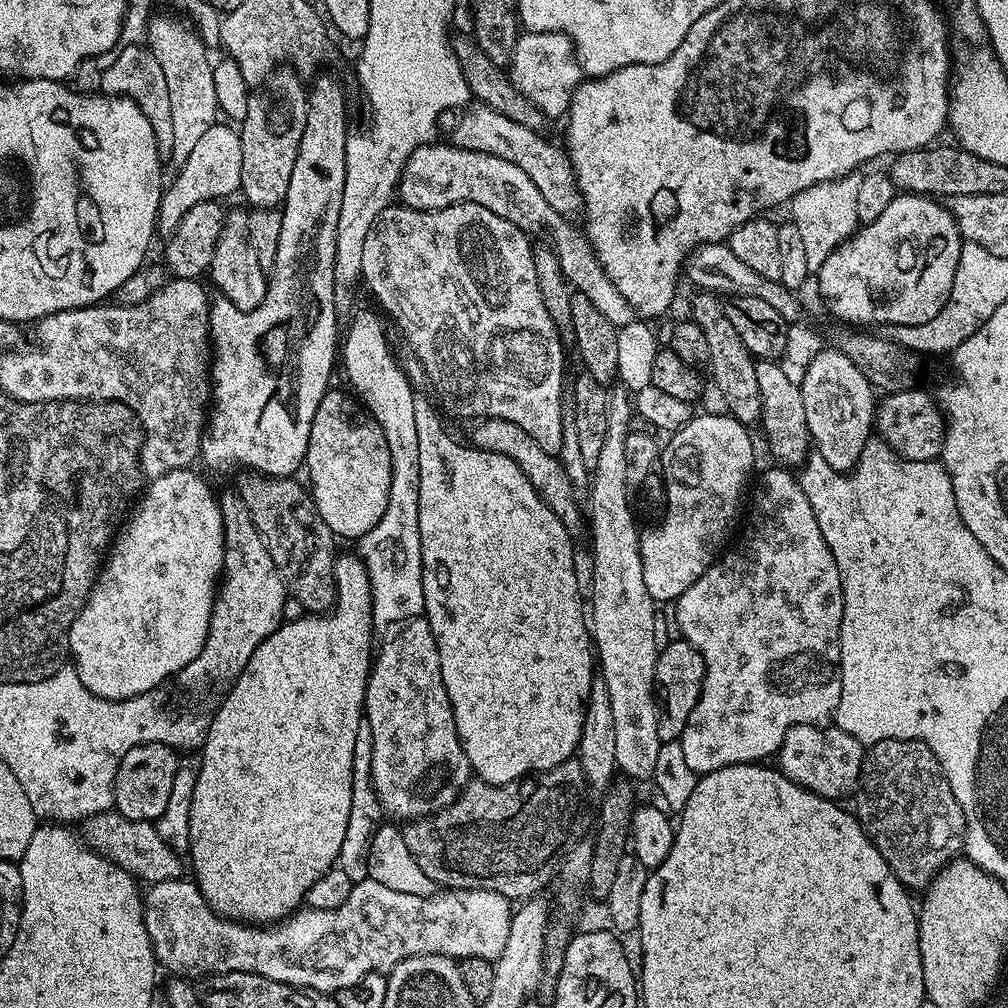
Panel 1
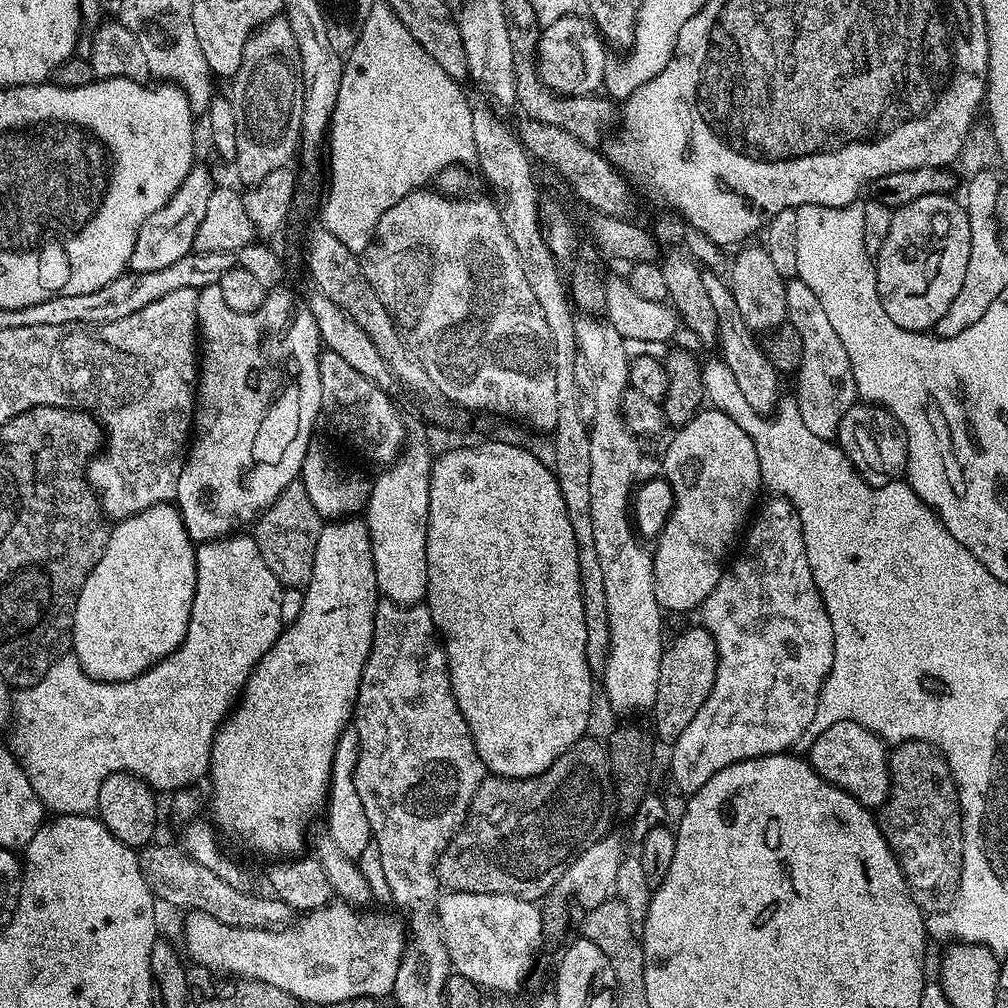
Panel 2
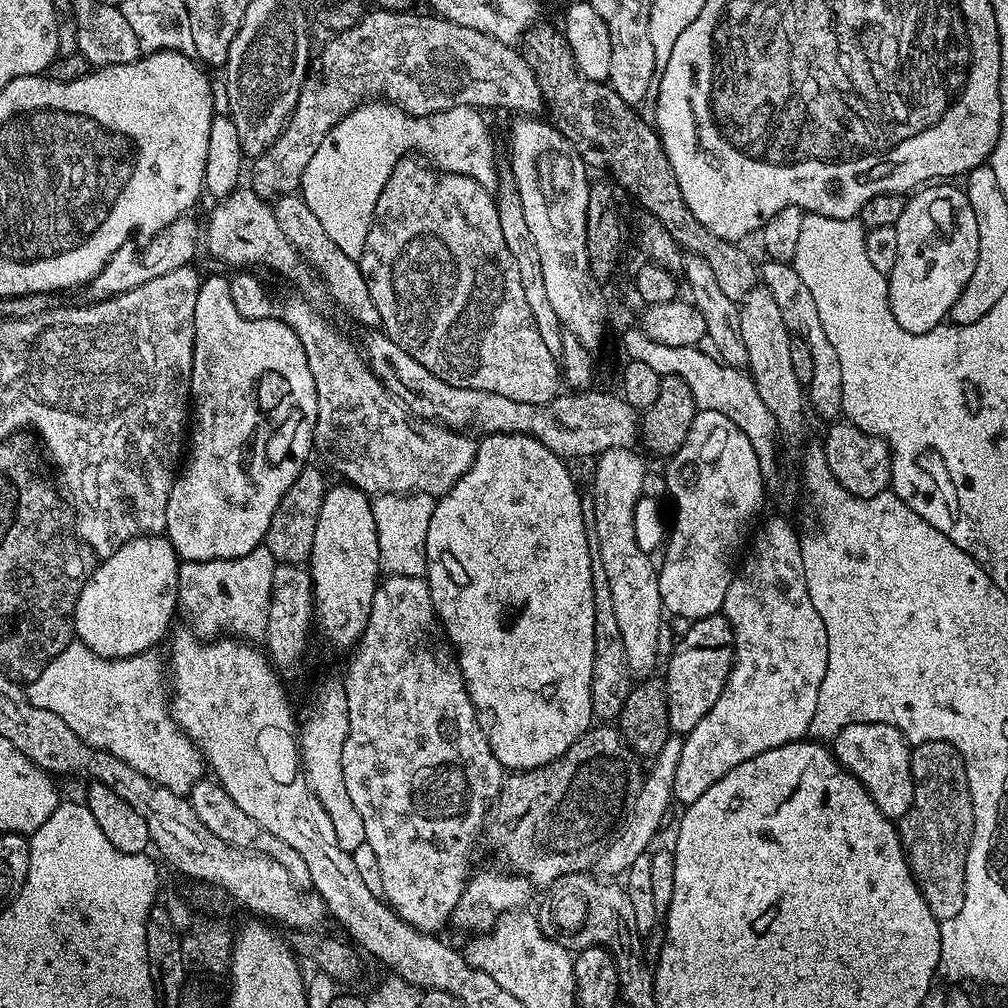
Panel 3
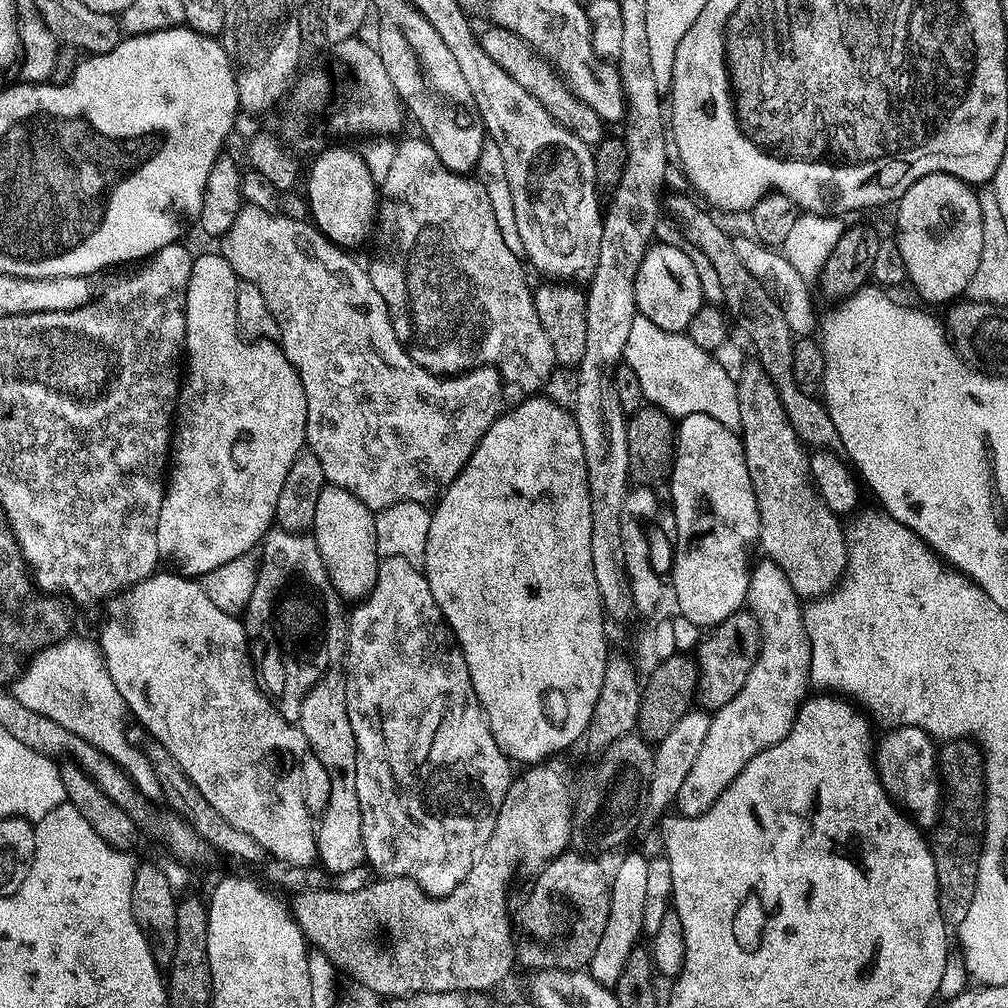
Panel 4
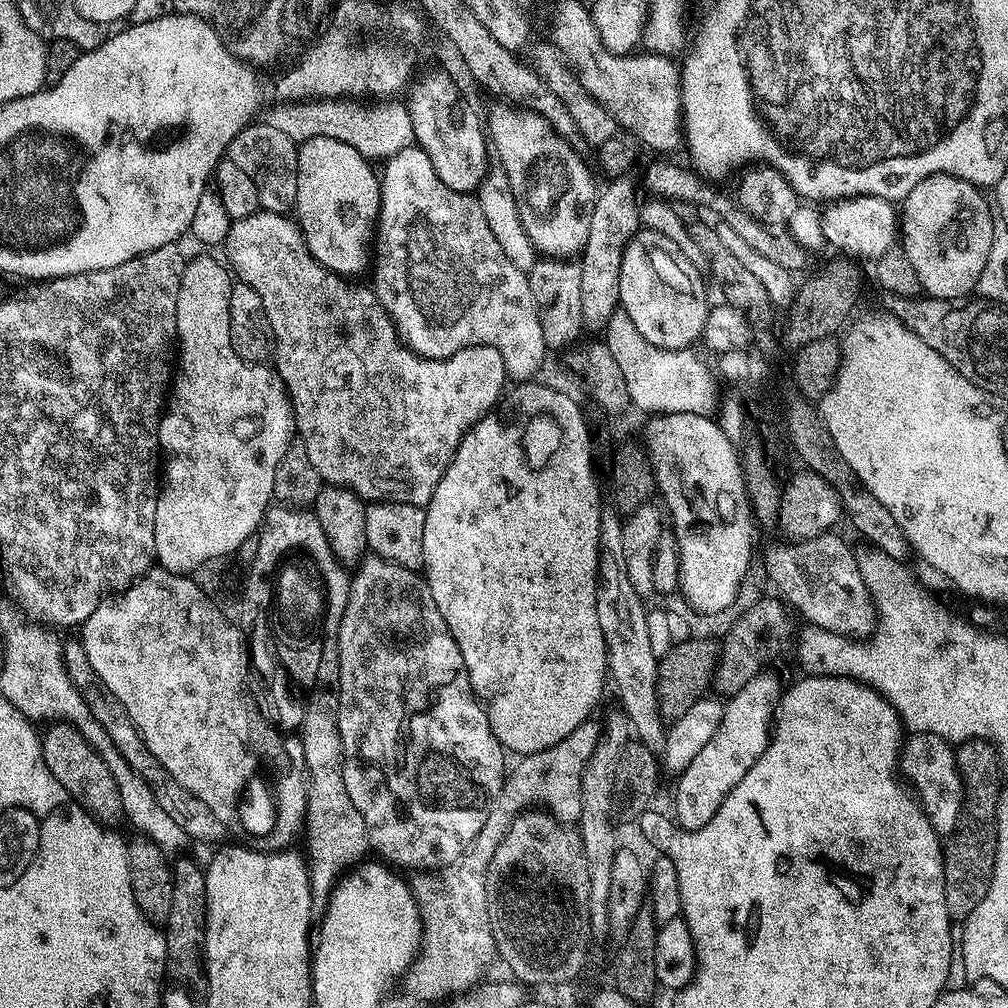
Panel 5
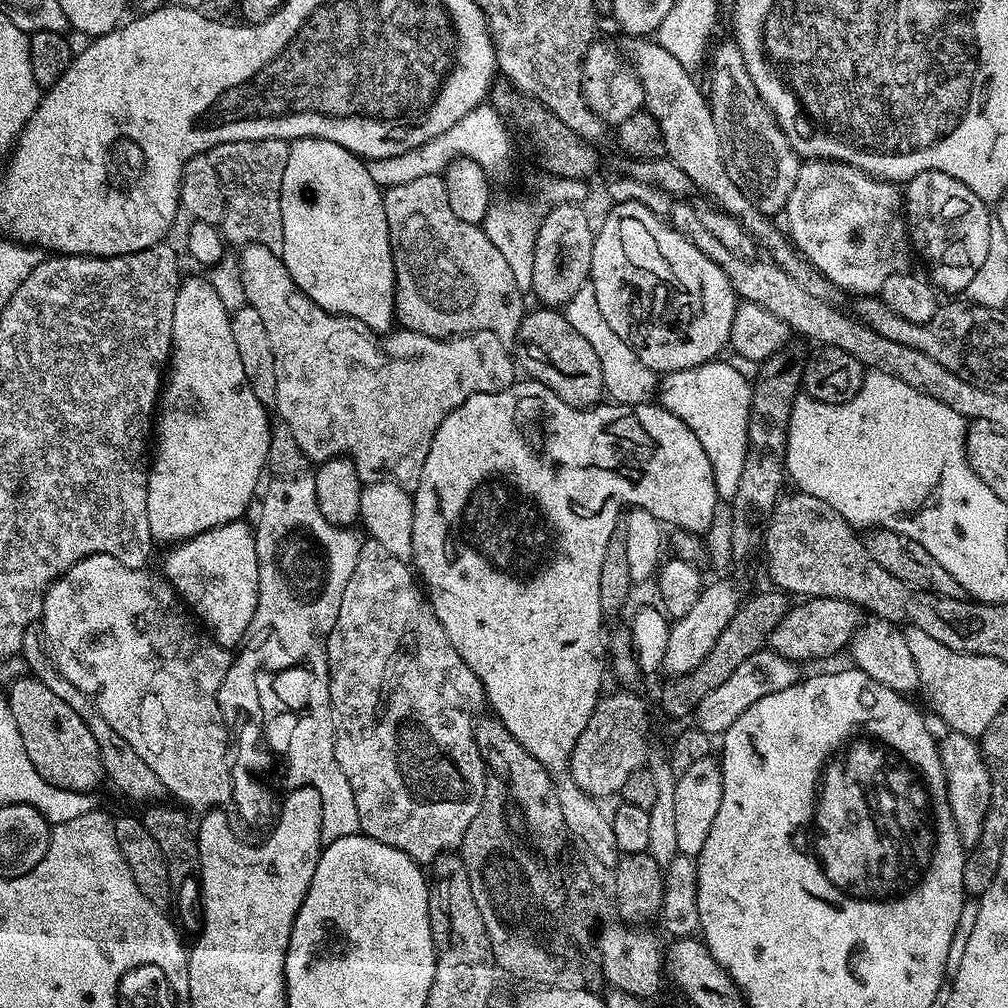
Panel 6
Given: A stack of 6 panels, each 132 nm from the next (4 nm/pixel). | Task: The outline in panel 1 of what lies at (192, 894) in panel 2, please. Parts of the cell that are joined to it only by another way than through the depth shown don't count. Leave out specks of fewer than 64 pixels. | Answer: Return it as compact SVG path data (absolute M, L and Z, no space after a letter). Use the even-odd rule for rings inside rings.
M113 810L90 817L83 828L83 839L92 851L105 856L107 860L114 862L145 885L181 879L183 872L180 871L183 868L185 871L186 864L181 853L175 852L170 846L166 846L166 842L162 842L162 834L158 834L153 821L127 820L120 812Z

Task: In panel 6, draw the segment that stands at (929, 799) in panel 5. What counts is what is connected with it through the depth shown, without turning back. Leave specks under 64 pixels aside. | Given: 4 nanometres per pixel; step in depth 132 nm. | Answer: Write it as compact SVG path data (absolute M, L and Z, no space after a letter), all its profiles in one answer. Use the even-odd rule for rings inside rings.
M949 731L945 740L939 741L938 747L942 766L946 774L946 799L950 802L950 810L954 814L954 822L958 826L958 834L965 849L975 848L980 841L986 810L990 806L990 794L992 793L992 779L988 773L988 767L980 753L979 743L973 737L961 732Z

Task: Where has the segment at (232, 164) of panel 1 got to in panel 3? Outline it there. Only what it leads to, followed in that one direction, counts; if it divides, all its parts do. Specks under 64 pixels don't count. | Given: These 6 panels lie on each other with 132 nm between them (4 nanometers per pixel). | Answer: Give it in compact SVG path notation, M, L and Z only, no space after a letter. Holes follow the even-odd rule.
M195 215L179 216L170 226L151 233L141 248L125 246L111 256L106 266L95 278L89 280L86 291L93 299L107 299L110 296L121 296L124 292L134 290L153 278L162 278L162 274L170 274L170 270L187 268L196 256L196 247L202 244L202 228L196 225Z

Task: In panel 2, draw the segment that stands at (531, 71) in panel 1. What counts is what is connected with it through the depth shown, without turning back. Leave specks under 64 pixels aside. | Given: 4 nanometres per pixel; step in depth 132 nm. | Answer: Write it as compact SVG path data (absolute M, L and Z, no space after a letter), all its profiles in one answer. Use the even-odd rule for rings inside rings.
M587 15L558 18L558 22L543 25L536 51L536 69L542 80L561 96L591 96L596 87L603 85L604 74L610 67L607 50L600 29Z

